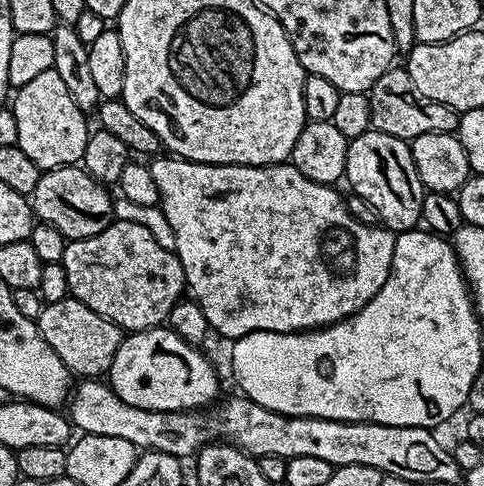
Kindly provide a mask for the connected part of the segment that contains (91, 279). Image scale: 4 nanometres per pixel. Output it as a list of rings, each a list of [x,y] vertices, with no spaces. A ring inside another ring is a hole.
[[[115,220],[97,236],[68,241],[62,264],[69,280],[70,297],[89,304],[93,312],[105,316],[124,332],[164,325],[187,290],[183,265],[174,250],[161,248],[149,228],[132,222]]]

